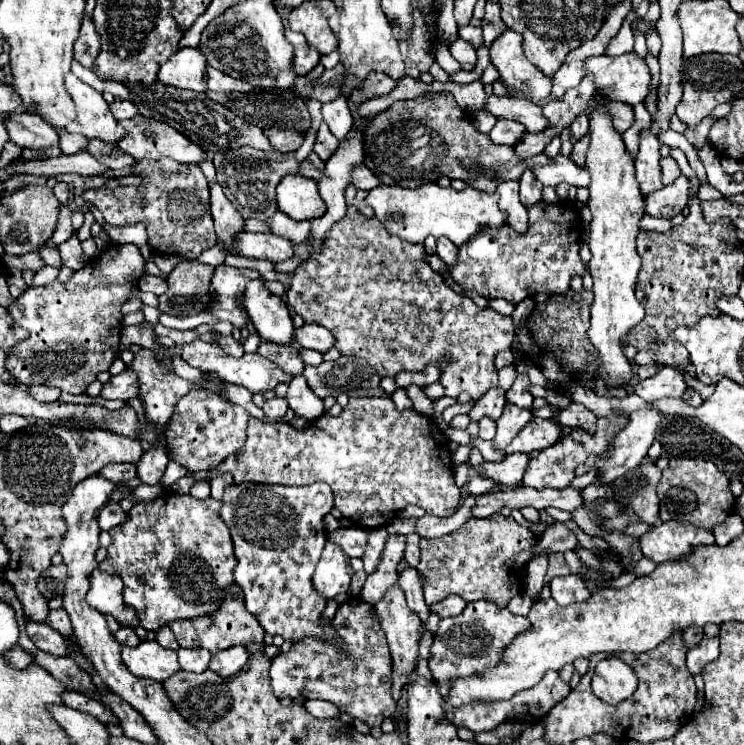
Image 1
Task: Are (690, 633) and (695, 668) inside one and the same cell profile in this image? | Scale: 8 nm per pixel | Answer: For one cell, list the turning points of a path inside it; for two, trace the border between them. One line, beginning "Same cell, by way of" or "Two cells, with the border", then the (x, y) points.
Two cells, with the border (688, 649), (698, 646), (705, 637)

